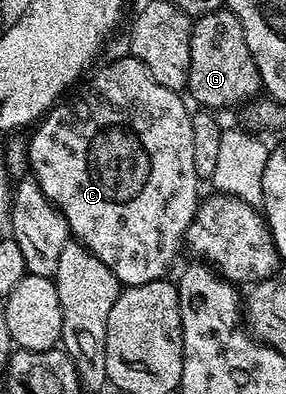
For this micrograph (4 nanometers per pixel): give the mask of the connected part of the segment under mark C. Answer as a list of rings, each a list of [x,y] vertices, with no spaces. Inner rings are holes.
[[[134,57],[126,58],[115,59],[112,63],[105,64],[99,72],[96,70],[90,76],[91,80],[88,78],[74,94],[56,103],[43,116],[38,126],[30,132],[32,135],[29,135],[27,145],[27,161],[30,174],[41,185],[47,200],[65,217],[68,232],[84,247],[90,249],[97,257],[97,261],[105,261],[105,265],[109,265],[109,269],[113,269],[113,273],[119,278],[123,287],[132,287],[133,285],[145,285],[149,281],[164,278],[168,274],[167,270],[170,269],[179,247],[181,251],[187,227],[194,221],[195,211],[200,205],[199,186],[201,186],[201,180],[197,169],[193,169],[193,125],[191,124],[191,111],[183,104],[184,96],[173,89],[165,89],[165,85],[153,81],[153,77],[145,69],[141,60]]]

